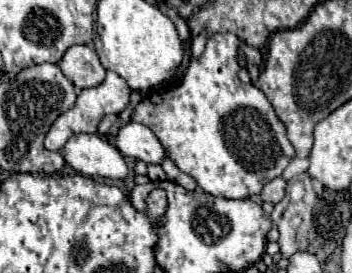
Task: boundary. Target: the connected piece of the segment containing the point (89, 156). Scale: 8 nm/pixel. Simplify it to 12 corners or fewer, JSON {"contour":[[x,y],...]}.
{"contour":[[97,133],[73,137],[61,155],[81,175],[127,177],[121,151]]}

